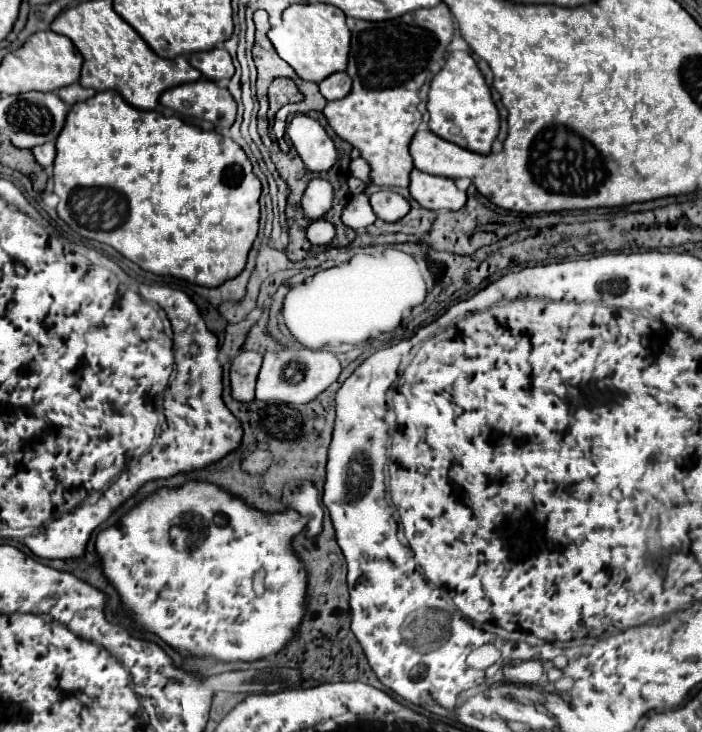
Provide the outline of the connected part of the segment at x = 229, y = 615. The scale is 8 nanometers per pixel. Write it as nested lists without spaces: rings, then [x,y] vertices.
[[[190,481],[184,483],[178,489],[160,489],[156,495],[144,499],[140,505],[136,505],[130,513],[126,513],[120,523],[114,527],[108,527],[98,533],[96,537],[96,551],[102,561],[104,575],[114,583],[114,587],[120,593],[122,599],[122,609],[134,617],[136,625],[142,625],[146,631],[156,633],[160,639],[164,639],[170,647],[180,651],[182,655],[212,655],[218,661],[254,661],[260,657],[268,657],[272,653],[278,653],[290,639],[292,639],[292,625],[296,621],[302,621],[304,617],[304,595],[306,595],[306,571],[302,561],[296,557],[292,551],[292,537],[298,535],[306,525],[306,519],[300,517],[296,511],[286,511],[286,513],[274,513],[274,515],[262,515],[260,511],[252,511],[242,499],[230,495],[228,491],[220,489],[214,483],[200,483],[200,481]]]

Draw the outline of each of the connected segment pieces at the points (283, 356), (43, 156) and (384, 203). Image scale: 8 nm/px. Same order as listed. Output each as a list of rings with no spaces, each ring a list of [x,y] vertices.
[[[280,349],[264,353],[264,363],[256,383],[256,399],[260,401],[284,401],[284,403],[308,403],[328,389],[340,375],[340,361],[330,351],[312,349]]]
[[[48,143],[48,145],[40,145],[40,147],[34,147],[32,153],[34,153],[36,163],[40,163],[44,169],[50,169],[50,167],[52,167],[52,163],[54,163],[54,155],[56,155],[56,149],[54,149],[52,143]]]
[[[388,189],[374,193],[374,195],[370,197],[370,205],[372,205],[376,217],[382,219],[382,221],[388,221],[388,223],[398,221],[398,219],[404,217],[404,215],[408,213],[408,209],[410,209],[408,201],[406,201],[402,195],[394,193],[394,191],[388,191]]]

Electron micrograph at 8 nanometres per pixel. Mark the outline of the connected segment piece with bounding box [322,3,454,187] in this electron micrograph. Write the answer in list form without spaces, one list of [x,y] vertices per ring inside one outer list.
[[[444,3],[432,9],[416,9],[414,13],[406,13],[392,21],[382,21],[382,23],[356,21],[356,27],[352,29],[352,45],[350,45],[350,57],[346,69],[346,73],[352,77],[352,91],[348,97],[340,101],[326,103],[322,113],[328,119],[332,131],[340,139],[356,147],[360,151],[360,157],[368,161],[372,169],[370,171],[372,185],[408,187],[408,177],[410,171],[414,169],[412,157],[408,153],[408,145],[422,121],[422,115],[416,109],[420,103],[418,89],[426,81],[428,61],[444,61],[444,53],[452,41],[452,35],[454,35],[454,17]]]

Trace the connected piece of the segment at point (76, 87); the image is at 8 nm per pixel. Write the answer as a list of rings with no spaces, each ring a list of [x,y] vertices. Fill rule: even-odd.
[[[72,83],[72,85],[66,85],[66,87],[58,89],[60,99],[62,99],[64,103],[68,103],[68,105],[74,105],[74,103],[78,103],[78,101],[86,101],[86,99],[90,99],[94,93],[96,93],[94,89],[86,89],[86,87],[82,87],[80,83]]]

